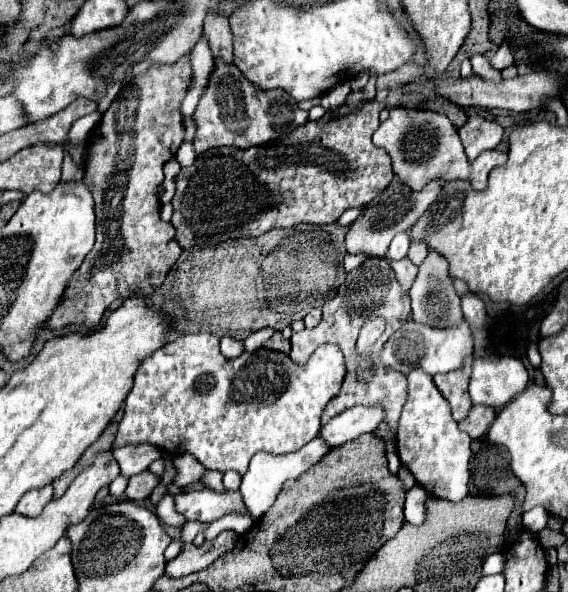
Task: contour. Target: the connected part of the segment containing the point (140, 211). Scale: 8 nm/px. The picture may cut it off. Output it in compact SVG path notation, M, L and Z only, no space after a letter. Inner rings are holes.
M182 56L168 72L166 72L166 66L160 66L160 64L152 66L146 74L126 84L122 92L118 94L118 98L114 98L110 108L104 112L100 126L94 130L90 138L90 154L84 166L86 170L84 180L94 186L92 196L96 202L96 244L90 250L90 254L84 258L80 268L72 274L64 290L64 296L60 298L58 306L54 308L52 316L44 322L42 328L62 330L66 326L74 326L74 328L92 330L100 326L102 314L108 310L108 306L116 298L126 300L134 294L150 298L154 290L164 282L168 270L178 260L182 248L178 246L178 242L172 240L176 230L170 222L164 222L160 218L160 200L154 190L164 180L162 166L170 158L174 158L178 146L184 140L182 116L178 112L178 106L186 94L190 74L192 74L192 68L186 56Z

